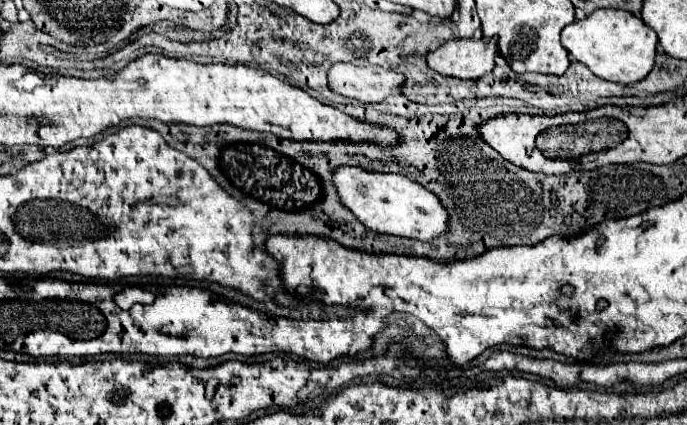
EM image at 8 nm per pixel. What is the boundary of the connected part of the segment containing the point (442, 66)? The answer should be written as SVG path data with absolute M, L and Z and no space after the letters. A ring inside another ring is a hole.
M450 39L444 45L440 45L436 51L428 53L428 67L440 75L446 77L458 77L458 79L480 79L486 73L494 69L494 55L498 53L496 39Z

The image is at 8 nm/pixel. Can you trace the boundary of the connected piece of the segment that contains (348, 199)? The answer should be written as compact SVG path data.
M340 167L334 171L334 185L342 203L374 233L418 241L432 241L448 233L448 211L442 201L432 191L404 175L364 173L356 167Z

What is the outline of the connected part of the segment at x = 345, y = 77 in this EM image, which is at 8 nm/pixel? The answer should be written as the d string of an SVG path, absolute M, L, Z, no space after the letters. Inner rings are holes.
M334 63L328 69L328 87L362 103L378 103L400 91L404 77L384 67L356 67L352 63Z

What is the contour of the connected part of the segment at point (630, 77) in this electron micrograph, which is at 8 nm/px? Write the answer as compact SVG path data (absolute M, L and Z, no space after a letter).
M598 9L586 19L574 21L562 29L562 45L572 55L572 59L584 63L596 77L620 85L638 83L652 71L656 43L656 33L644 27L640 17L620 9Z

